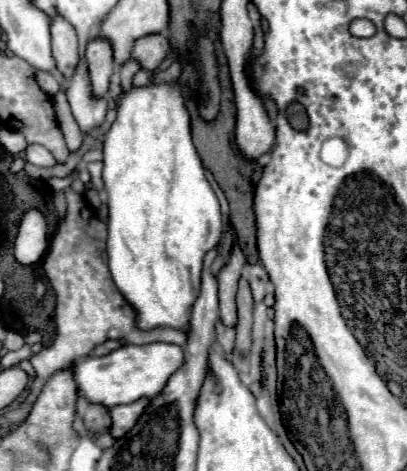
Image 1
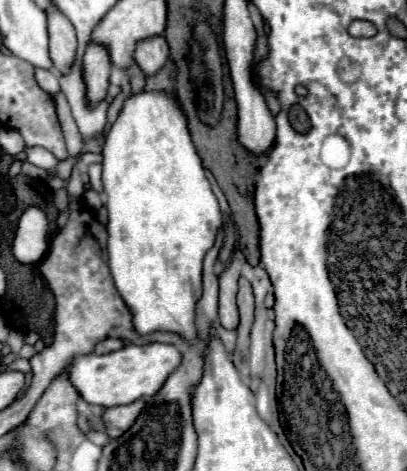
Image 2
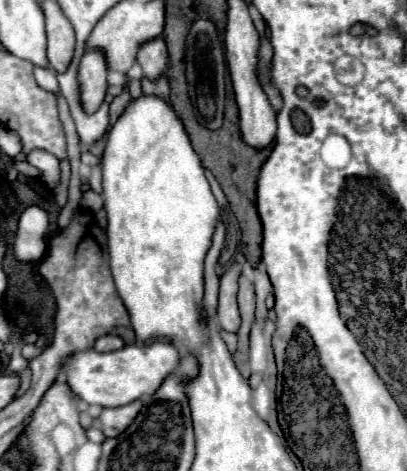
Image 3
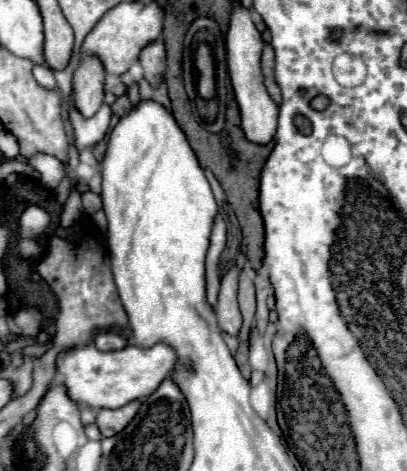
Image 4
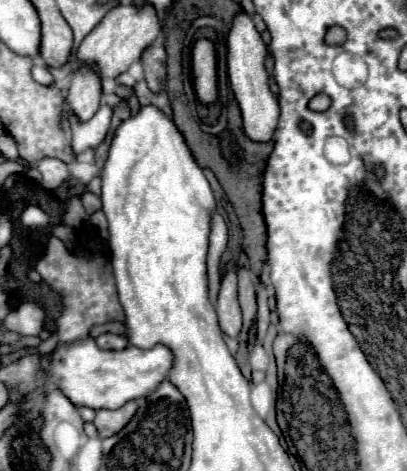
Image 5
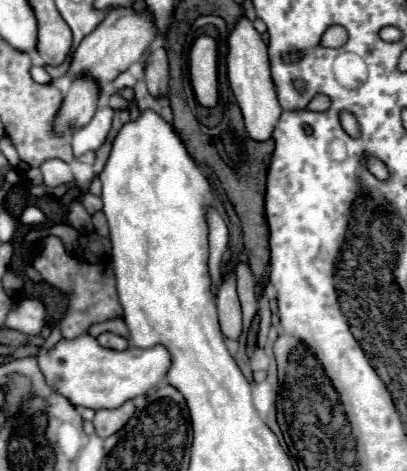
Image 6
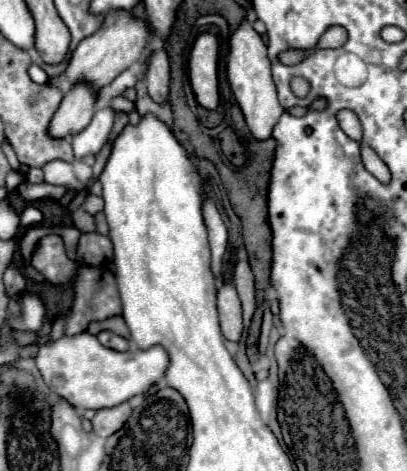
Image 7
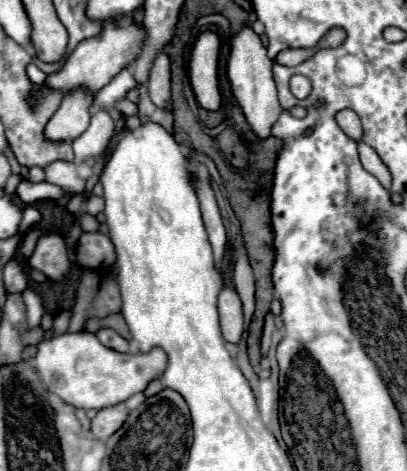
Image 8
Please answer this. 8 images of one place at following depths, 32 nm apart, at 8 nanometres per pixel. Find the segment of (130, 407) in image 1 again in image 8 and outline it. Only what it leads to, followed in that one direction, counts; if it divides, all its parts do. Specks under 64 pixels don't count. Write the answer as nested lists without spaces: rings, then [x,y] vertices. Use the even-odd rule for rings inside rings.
[[[124,404],[110,406],[110,408],[102,408],[102,410],[92,418],[90,434],[92,434],[94,438],[106,440],[106,438],[110,438],[110,436],[124,424],[126,418],[128,418],[128,410],[126,410]]]

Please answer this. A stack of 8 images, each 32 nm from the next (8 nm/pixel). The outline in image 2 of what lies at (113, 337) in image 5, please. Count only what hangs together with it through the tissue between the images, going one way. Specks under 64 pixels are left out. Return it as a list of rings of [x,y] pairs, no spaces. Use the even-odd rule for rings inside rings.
[[[104,338],[96,344],[94,352],[96,354],[108,354],[108,352],[114,352],[114,350],[120,350],[124,346],[124,342],[120,338]]]

